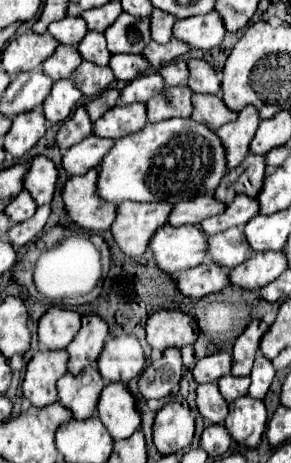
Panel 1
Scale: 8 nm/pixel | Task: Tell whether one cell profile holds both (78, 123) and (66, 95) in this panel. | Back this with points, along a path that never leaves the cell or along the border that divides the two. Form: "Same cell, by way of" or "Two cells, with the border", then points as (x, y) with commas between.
Two cells, with the border (58, 125), (64, 123), (71, 116), (71, 113), (73, 113), (73, 109), (75, 109), (77, 105), (82, 104)

